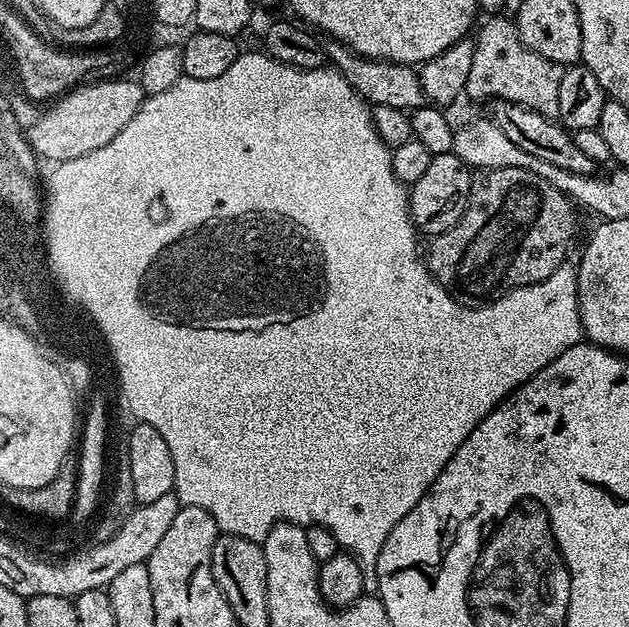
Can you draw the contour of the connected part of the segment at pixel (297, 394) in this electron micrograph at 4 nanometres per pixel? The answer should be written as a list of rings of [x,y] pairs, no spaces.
[[[240,52],[239,58],[230,65],[229,71],[217,75],[217,79],[193,79],[183,76],[180,81],[173,83],[173,87],[169,87],[169,91],[150,94],[137,111],[137,115],[133,115],[133,119],[125,123],[125,129],[117,134],[114,142],[105,143],[105,147],[97,147],[97,151],[89,151],[89,155],[58,162],[52,168],[55,170],[51,173],[51,182],[48,183],[47,189],[45,187],[45,216],[41,221],[41,229],[53,231],[53,235],[46,242],[53,249],[53,260],[56,261],[59,271],[67,273],[72,271],[71,269],[79,269],[77,288],[82,301],[101,318],[103,329],[111,336],[111,343],[119,343],[119,370],[127,373],[127,397],[132,397],[135,405],[135,410],[130,416],[136,422],[157,427],[161,439],[165,439],[169,446],[169,455],[173,455],[175,472],[173,492],[179,498],[180,506],[201,507],[209,511],[209,515],[213,515],[216,530],[258,543],[262,543],[271,528],[281,521],[304,527],[320,525],[335,536],[340,550],[352,553],[360,565],[373,567],[377,563],[377,555],[381,555],[385,539],[389,539],[389,531],[393,531],[393,527],[397,527],[397,523],[401,523],[401,519],[405,519],[405,515],[409,515],[409,511],[417,507],[417,503],[426,495],[437,475],[441,475],[445,463],[453,459],[457,447],[461,447],[461,443],[469,439],[469,435],[479,426],[481,419],[492,413],[513,390],[524,385],[533,375],[537,375],[541,367],[553,363],[553,359],[557,359],[561,351],[569,351],[569,347],[584,340],[585,334],[579,314],[579,275],[574,264],[565,263],[557,267],[557,271],[553,271],[549,279],[541,279],[541,283],[513,289],[495,301],[462,305],[449,291],[445,291],[445,287],[439,285],[439,280],[427,267],[424,250],[419,250],[421,237],[411,221],[411,209],[407,205],[408,190],[397,179],[397,175],[393,175],[391,150],[379,138],[373,127],[368,103],[334,67],[298,69],[268,57],[266,52],[258,52]]]

